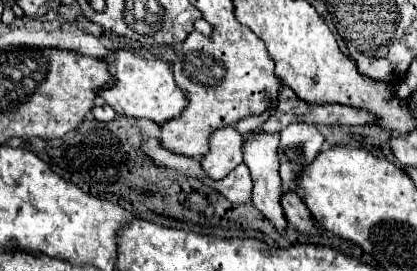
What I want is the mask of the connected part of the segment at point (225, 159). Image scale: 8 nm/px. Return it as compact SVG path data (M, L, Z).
M223 127L213 131L209 137L209 153L201 159L205 173L211 179L223 179L231 169L243 163L243 135L233 127Z

